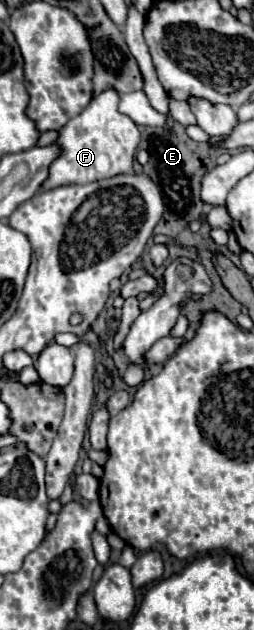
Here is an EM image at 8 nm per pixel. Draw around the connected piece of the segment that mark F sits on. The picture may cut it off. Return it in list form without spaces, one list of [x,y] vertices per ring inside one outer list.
[[[107,89],[99,97],[93,97],[85,111],[81,111],[61,129],[57,141],[63,145],[63,157],[53,161],[51,177],[47,179],[47,185],[43,185],[43,191],[63,183],[91,183],[133,171],[139,145],[139,129],[127,115],[117,111],[117,105],[117,91]]]

